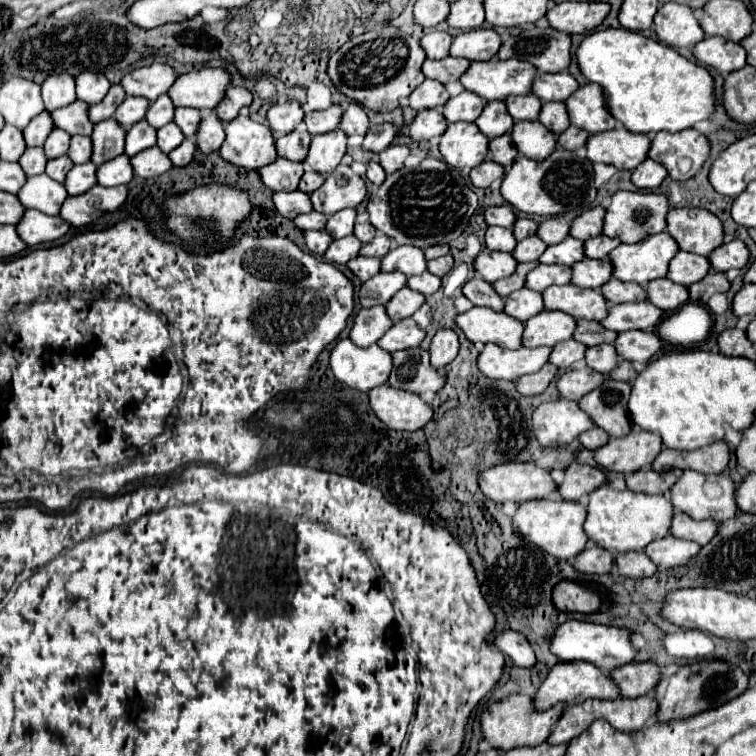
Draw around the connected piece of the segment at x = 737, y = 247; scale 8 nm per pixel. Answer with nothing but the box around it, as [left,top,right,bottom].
[708,240,750,272]

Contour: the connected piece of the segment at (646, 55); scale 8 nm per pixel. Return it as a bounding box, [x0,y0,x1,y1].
[576,28,718,136]

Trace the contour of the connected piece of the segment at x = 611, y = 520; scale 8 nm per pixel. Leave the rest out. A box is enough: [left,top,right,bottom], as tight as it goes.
[584,486,674,550]

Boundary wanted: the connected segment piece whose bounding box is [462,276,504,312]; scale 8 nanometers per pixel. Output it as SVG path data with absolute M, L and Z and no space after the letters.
M474 276L470 282L466 282L466 286L462 288L462 294L474 304L474 306L488 306L492 310L504 310L504 300L496 294L494 286L490 282L486 282L480 276Z

